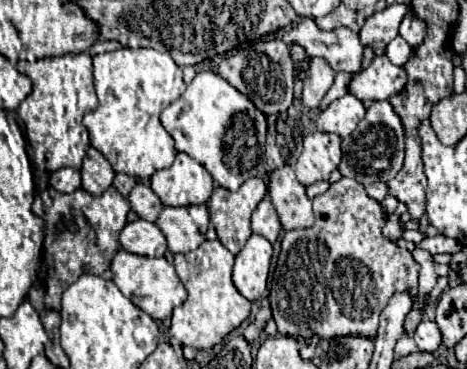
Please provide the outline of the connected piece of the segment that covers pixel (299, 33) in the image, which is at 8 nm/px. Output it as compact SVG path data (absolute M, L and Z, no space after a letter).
M299 21L291 29L283 29L281 39L289 43L301 43L311 57L325 59L333 71L361 71L363 45L359 35L349 27L337 27L323 31L315 21Z

